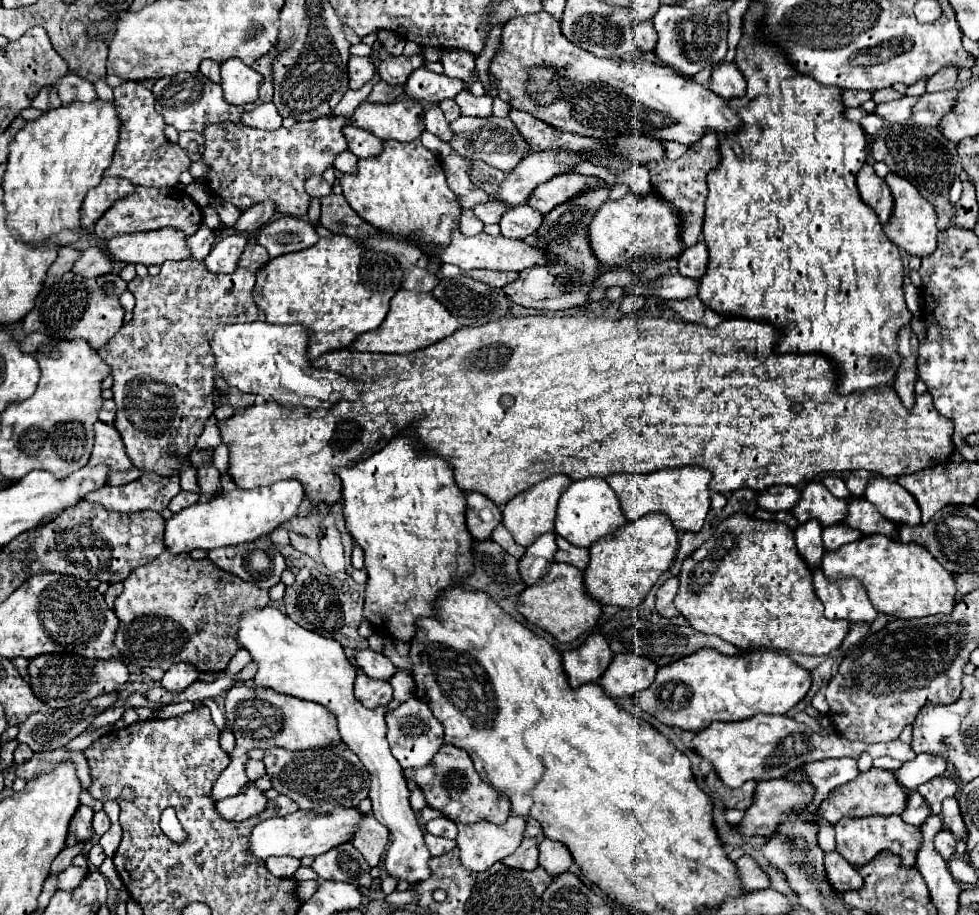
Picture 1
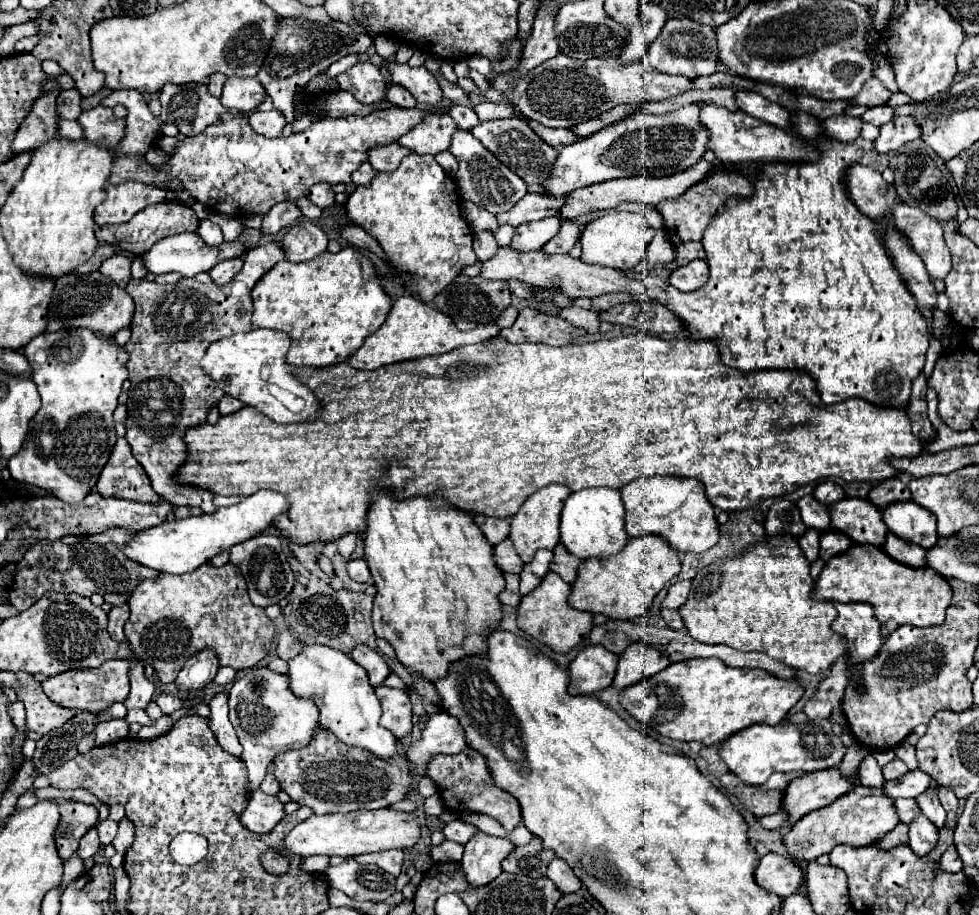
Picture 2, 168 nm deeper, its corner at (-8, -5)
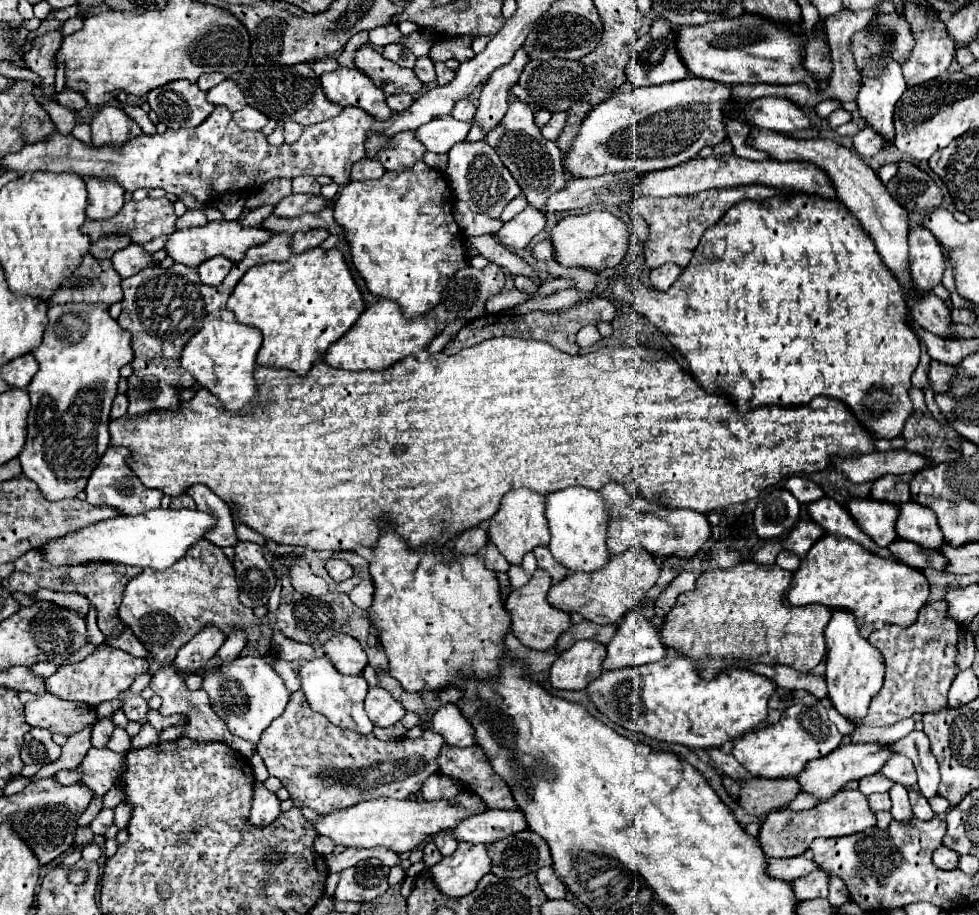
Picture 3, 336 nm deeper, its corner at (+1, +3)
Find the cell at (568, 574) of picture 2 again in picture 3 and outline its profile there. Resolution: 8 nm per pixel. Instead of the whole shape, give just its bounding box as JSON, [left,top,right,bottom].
[534,548,570,582]

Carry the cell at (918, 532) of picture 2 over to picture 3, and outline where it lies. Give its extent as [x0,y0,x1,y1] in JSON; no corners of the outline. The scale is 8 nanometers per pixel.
[896,502,944,550]

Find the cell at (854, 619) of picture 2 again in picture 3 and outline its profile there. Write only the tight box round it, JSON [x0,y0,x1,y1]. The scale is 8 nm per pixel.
[826,610,884,722]

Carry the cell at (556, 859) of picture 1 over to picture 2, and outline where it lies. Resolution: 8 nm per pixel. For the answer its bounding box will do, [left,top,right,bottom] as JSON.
[547,858,581,894]

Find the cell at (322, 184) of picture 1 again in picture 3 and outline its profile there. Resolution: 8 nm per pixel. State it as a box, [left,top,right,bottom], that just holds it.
[292,176,320,194]

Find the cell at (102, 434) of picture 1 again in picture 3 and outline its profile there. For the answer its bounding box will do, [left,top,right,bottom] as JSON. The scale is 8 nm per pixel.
[86,446,162,514]

